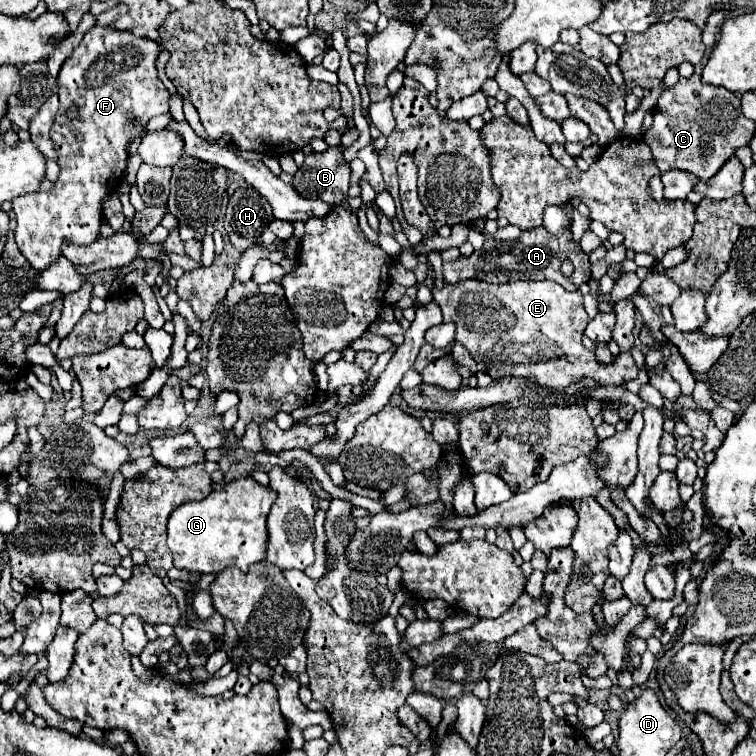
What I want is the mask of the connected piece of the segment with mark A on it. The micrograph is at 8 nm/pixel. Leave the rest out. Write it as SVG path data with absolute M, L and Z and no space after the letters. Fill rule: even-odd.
M542 226L536 230L524 232L518 240L502 242L496 238L486 238L484 246L476 250L472 256L460 256L454 262L444 262L444 280L450 284L456 284L460 280L468 278L480 278L488 280L492 284L502 284L504 280L556 280L562 284L566 290L578 290L582 282L590 280L590 262L588 256L580 250L576 242L572 242L570 230L566 230L562 236L552 236L548 234ZM568 258L574 262L576 270L570 278L564 278L560 274L560 262Z

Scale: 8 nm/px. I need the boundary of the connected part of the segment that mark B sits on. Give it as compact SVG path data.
M336 146L336 148L328 148L322 154L308 154L304 160L304 174L300 180L300 170L294 174L294 188L308 198L320 198L324 202L336 204L336 206L343 206L345 209L351 210L348 205L348 186L350 186L350 166L344 160L344 148Z

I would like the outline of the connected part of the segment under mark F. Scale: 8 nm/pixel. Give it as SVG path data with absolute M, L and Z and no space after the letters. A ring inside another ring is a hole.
M94 26L62 64L58 74L60 108L50 130L58 152L60 176L50 192L12 200L18 220L16 244L34 270L54 264L62 256L60 246L64 240L88 246L98 238L102 200L120 186L128 164L128 144L150 118L170 110L170 92L160 82L156 70L160 50L158 42L140 38L132 30ZM74 106L78 116L70 118L68 110Z

